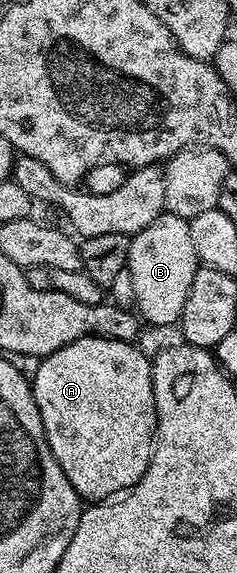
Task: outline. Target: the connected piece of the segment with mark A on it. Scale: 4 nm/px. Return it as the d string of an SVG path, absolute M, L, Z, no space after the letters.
M85 335L83 339L72 341L60 349L56 349L51 355L45 356L42 363L32 374L32 386L34 389L34 400L40 409L40 417L44 425L44 433L60 469L64 469L64 477L76 489L76 493L86 501L106 501L111 497L121 496L129 492L144 477L148 469L150 459L154 456L154 441L158 429L158 414L154 408L154 373L151 360L140 348L134 347L133 342L125 343L119 339L106 339L102 335Z

